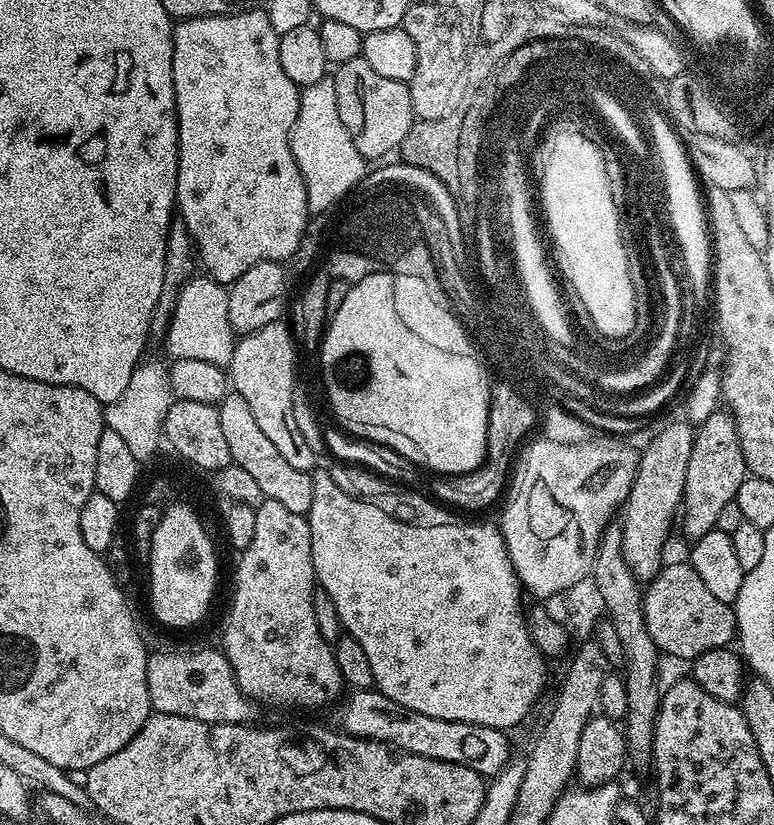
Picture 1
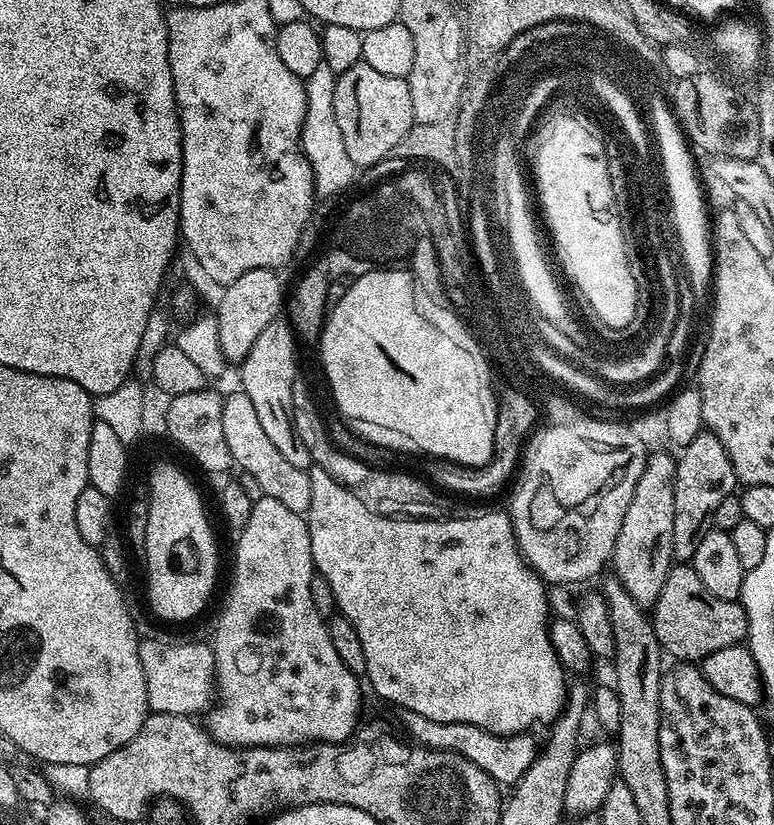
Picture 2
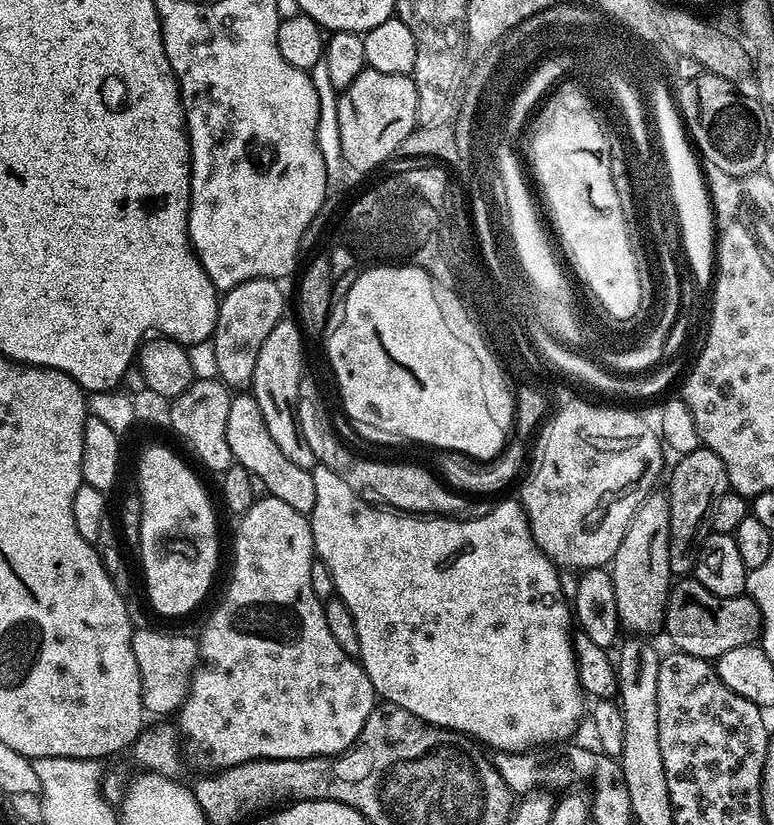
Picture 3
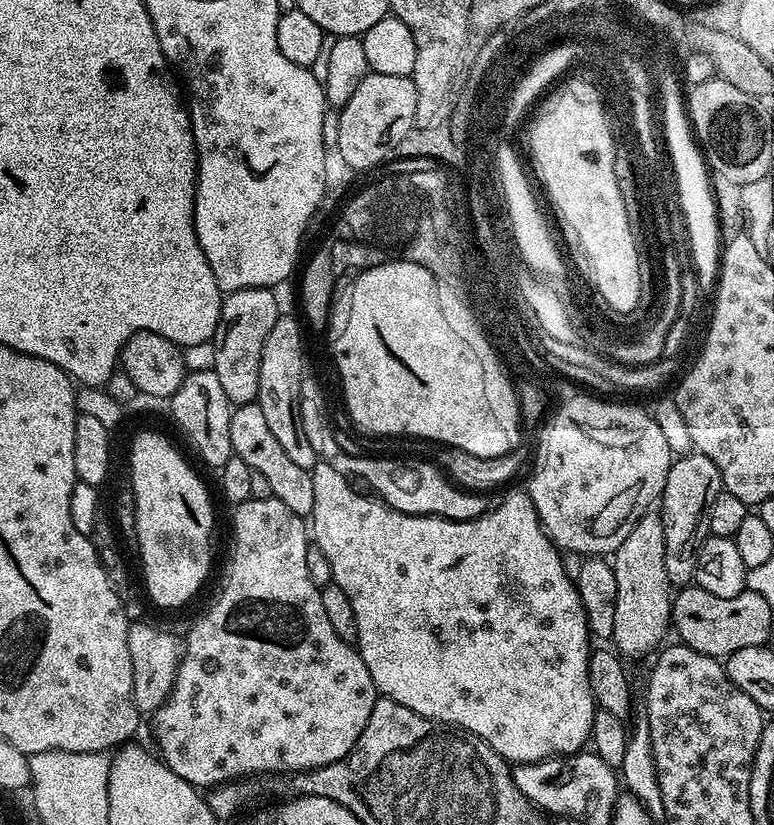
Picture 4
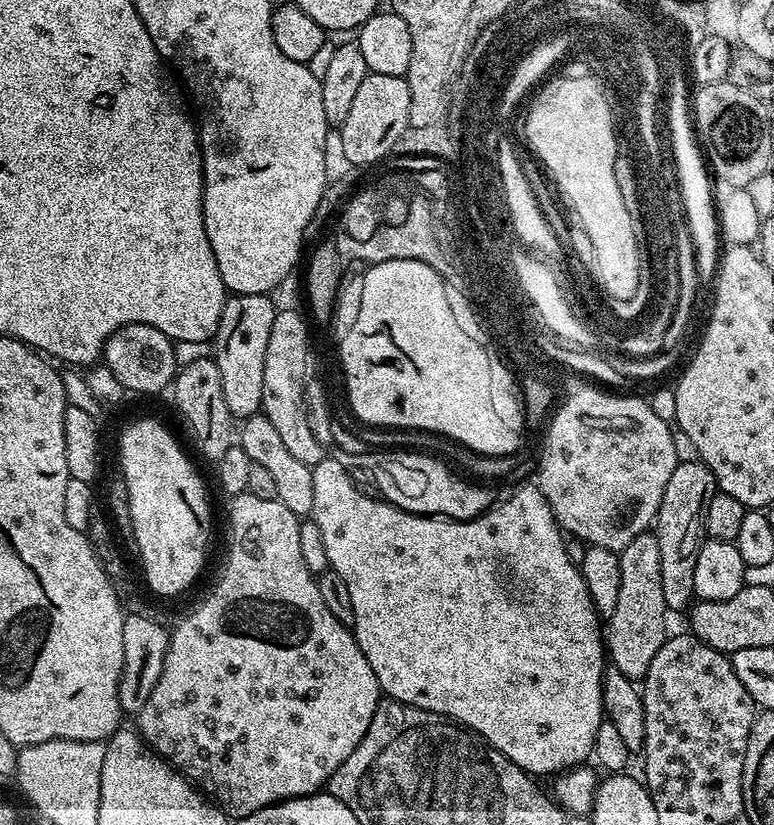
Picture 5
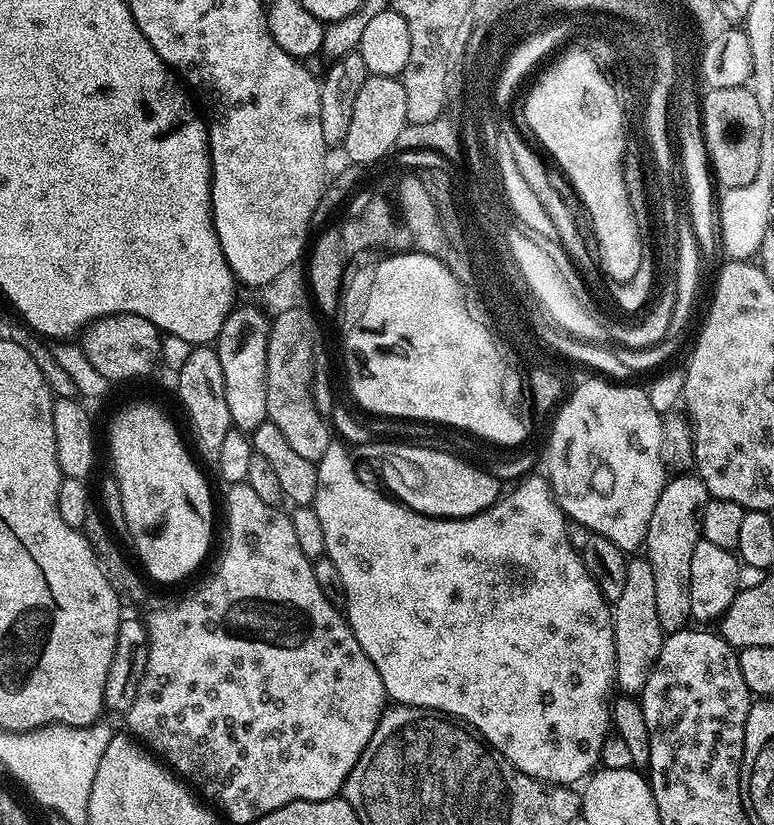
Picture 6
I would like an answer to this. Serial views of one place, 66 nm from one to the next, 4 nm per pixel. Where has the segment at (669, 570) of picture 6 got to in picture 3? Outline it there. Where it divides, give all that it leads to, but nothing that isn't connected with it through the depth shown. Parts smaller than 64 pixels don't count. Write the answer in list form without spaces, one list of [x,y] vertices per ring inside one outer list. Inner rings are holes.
[[[699,446],[692,453],[681,455],[672,468],[672,477],[668,480],[666,495],[670,506],[670,570],[673,577],[684,578],[696,567],[698,535],[700,523],[705,523],[712,501],[722,492],[729,491],[726,466],[718,454]]]

